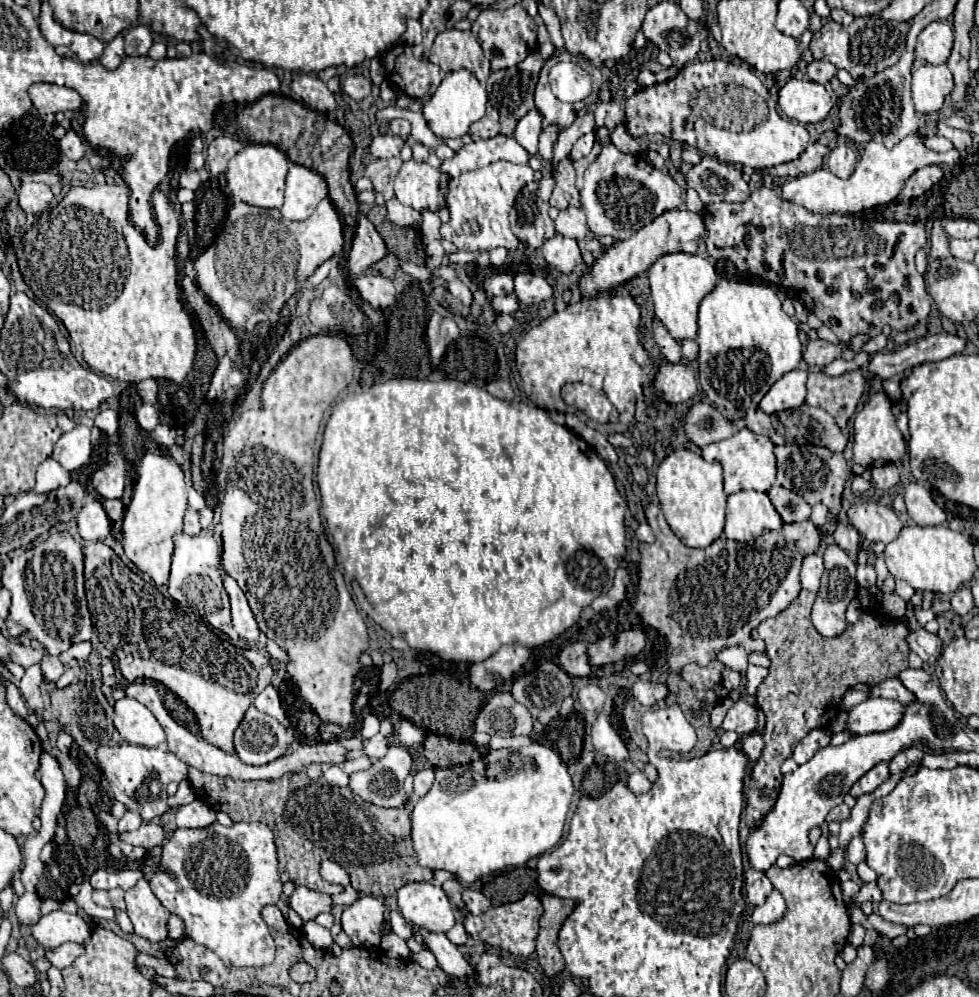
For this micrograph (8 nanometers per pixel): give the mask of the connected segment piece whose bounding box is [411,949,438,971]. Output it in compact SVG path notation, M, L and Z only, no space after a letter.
M425 949L425 953L411 953L411 957L413 957L413 961L417 961L421 967L425 967L425 969L437 969L438 963L437 959L435 959L435 955L429 951L429 949Z

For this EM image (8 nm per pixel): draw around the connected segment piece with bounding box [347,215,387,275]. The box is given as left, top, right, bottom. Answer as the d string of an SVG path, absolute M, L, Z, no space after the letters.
M359 215L357 231L353 237L353 247L351 247L349 261L347 261L349 271L355 275L361 275L367 267L377 263L385 255L387 255L387 247L381 235L375 231L373 223L365 215Z

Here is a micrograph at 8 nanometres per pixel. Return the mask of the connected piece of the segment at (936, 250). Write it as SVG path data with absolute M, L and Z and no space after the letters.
M935 221L933 229L931 229L931 249L929 249L929 255L933 259L949 257L949 241L947 241L947 235L943 231L941 221Z

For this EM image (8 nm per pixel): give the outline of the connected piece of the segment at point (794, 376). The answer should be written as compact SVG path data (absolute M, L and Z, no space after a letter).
M795 369L787 375L783 375L761 399L761 403L759 403L761 411L779 413L785 409L801 407L805 403L805 395L807 395L805 383L807 383L807 371Z

